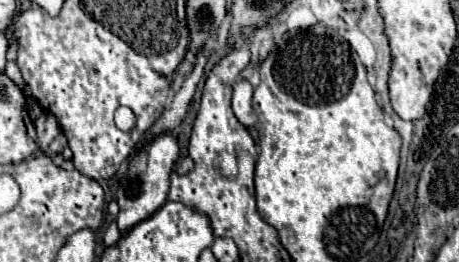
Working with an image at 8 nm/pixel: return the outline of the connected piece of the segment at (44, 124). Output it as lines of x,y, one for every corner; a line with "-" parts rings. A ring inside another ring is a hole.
43,113
35,121
35,127
37,127
37,141
39,141
41,151
45,151
47,145
61,133
61,125
55,117
51,117
51,113

